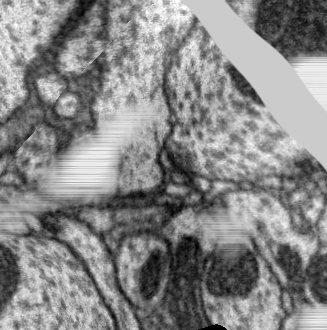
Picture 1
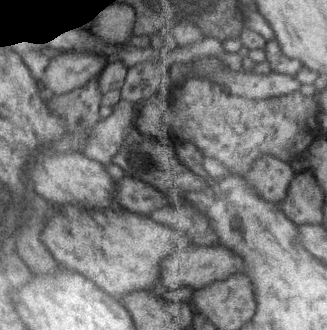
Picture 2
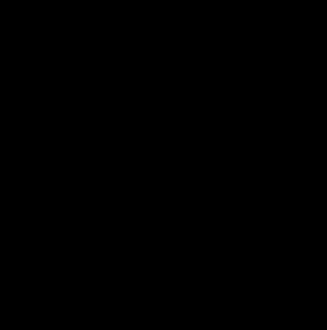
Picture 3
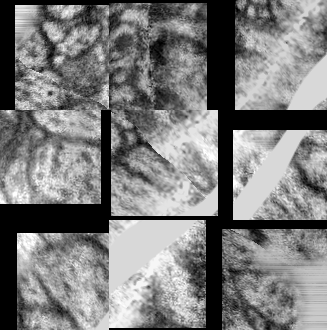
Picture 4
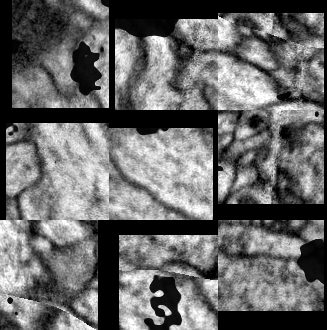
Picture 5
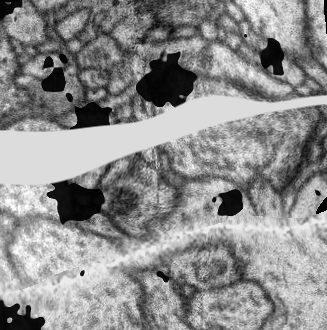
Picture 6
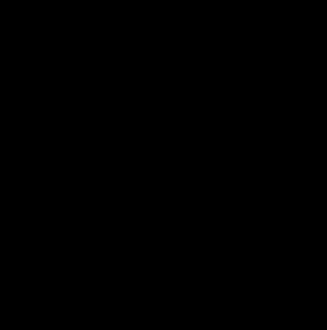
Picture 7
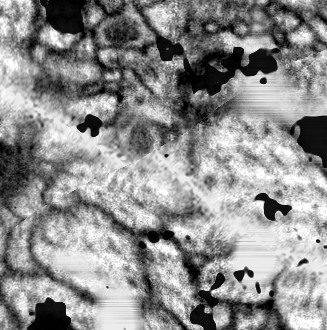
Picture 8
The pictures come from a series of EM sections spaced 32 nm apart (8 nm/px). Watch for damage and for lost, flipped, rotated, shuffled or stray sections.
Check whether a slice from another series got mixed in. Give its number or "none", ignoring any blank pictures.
1

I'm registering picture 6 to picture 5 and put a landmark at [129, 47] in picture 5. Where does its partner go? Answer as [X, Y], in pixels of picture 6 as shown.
[134, 293]

